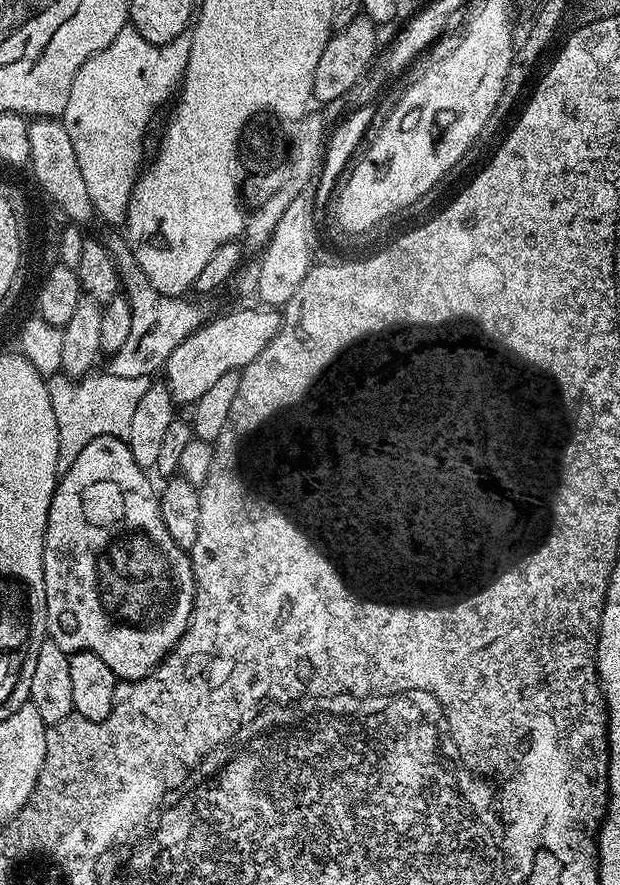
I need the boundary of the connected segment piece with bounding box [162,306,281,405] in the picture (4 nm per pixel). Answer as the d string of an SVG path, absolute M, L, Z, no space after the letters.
M268 306L255 307L236 308L213 320L211 317L201 324L197 332L190 334L190 338L183 340L174 354L170 354L162 369L162 380L177 405L195 404L202 394L206 394L206 390L210 390L210 386L214 386L214 382L218 382L218 378L222 378L222 374L240 372L254 362L266 346L270 346L280 329L281 313Z

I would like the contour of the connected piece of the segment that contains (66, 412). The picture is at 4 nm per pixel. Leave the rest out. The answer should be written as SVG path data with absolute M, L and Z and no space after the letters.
M61 372L47 377L47 393L54 408L55 421L58 422L58 466L61 470L72 468L83 447L94 438L127 439L136 407L152 383L147 376L123 378L107 372L96 375L90 374L76 381Z

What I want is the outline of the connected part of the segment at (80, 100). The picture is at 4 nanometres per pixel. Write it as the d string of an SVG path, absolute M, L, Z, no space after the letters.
M129 26L120 31L118 38L114 38L106 50L98 50L86 58L78 74L74 74L74 86L70 86L70 102L66 102L62 123L66 134L70 134L70 143L78 158L78 170L82 170L82 179L86 181L86 191L90 194L96 216L108 224L123 225L128 219L130 194L142 168L140 159L144 156L144 135L147 134L160 103L180 87L184 71L190 62L191 41L191 31L187 31L178 34L178 38L168 44L151 44L142 38L142 34L138 34L136 28Z

